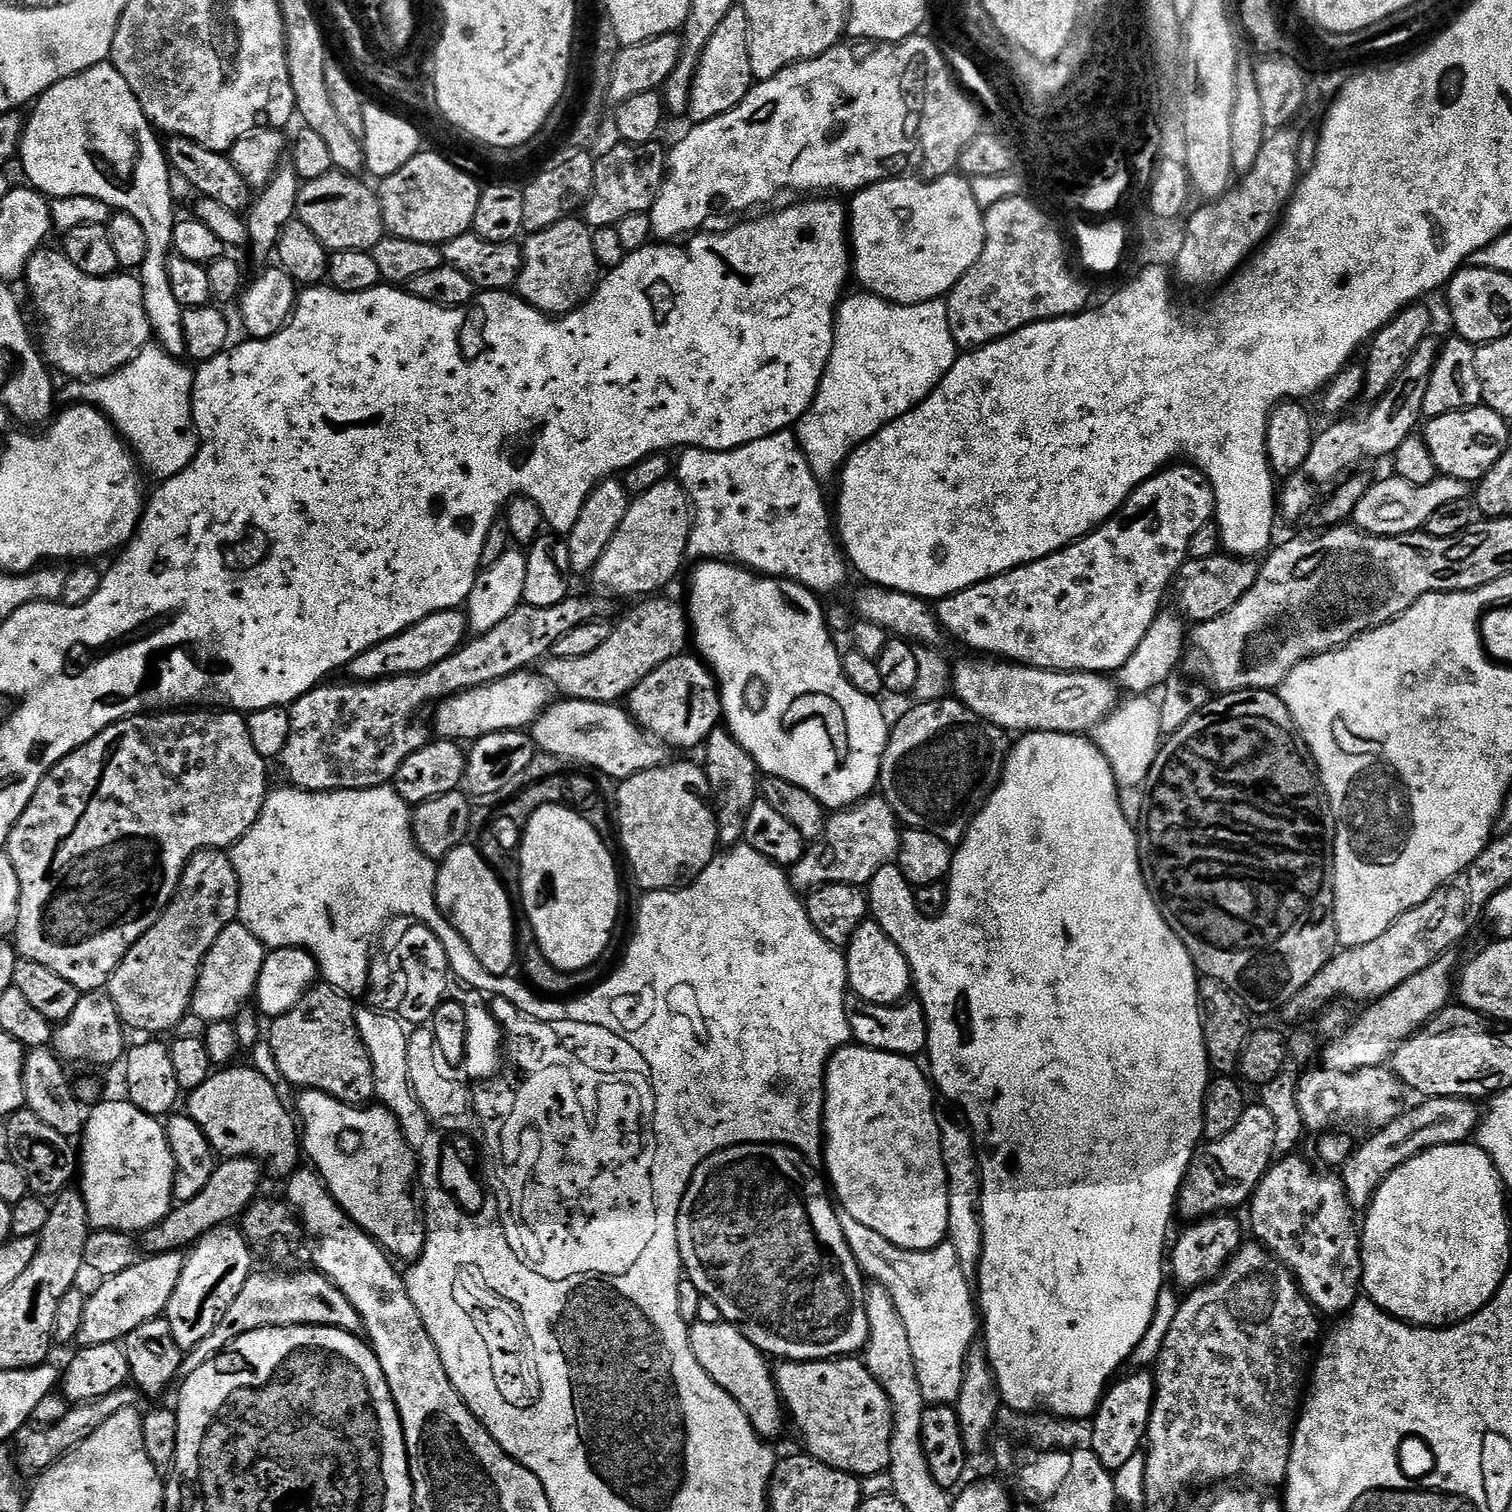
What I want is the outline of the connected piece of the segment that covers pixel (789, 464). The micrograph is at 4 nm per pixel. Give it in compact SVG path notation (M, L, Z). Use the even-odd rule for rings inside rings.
M792 430L776 432L766 438L758 438L758 442L743 444L741 448L735 448L729 452L711 452L705 448L686 448L679 453L680 461L674 464L675 479L684 488L684 493L692 505L694 513L692 518L692 532L688 535L687 559L692 562L703 562L705 560L723 560L739 564L753 572L759 572L761 576L774 576L786 580L797 580L802 586L806 586L812 592L825 594L824 592L836 592L848 580L850 565L834 535L834 520L830 515L830 504L824 501L824 492L821 481L810 470L810 462L806 454L800 449L800 443L796 441L796 433Z

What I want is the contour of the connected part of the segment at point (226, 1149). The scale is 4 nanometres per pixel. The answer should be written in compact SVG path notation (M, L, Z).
M224 1066L213 1071L208 1080L202 1082L202 1086L198 1086L198 1090L187 1093L186 1114L191 1120L198 1122L202 1134L206 1134L212 1151L216 1153L217 1157L237 1160L240 1156L247 1156L249 1160L263 1165L267 1175L269 1172L272 1176L287 1178L302 1164L302 1136L301 1133L296 1133L297 1121L290 1108L290 1113L288 1113L287 1106L280 1101L279 1090L258 1069L236 1067Z

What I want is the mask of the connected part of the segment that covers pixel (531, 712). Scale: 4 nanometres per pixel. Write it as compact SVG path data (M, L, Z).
M521 670L510 674L501 680L495 680L489 684L483 684L477 688L471 688L460 692L456 696L447 696L444 700L435 705L436 717L433 718L431 727L436 727L435 735L442 740L455 740L457 742L471 742L482 738L486 734L495 732L514 732L527 729L536 723L536 720L543 714L544 709L550 703L550 685L543 675L532 673L532 670Z

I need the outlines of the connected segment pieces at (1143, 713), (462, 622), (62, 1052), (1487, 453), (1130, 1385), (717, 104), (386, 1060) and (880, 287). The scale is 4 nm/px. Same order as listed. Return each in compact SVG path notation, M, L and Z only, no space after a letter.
M1148 696L1128 698L1094 729L1094 742L1110 762L1117 785L1125 784L1128 788L1143 785L1162 743L1159 703Z
M451 608L445 612L435 612L422 622L411 624L405 632L394 634L394 638L386 638L386 642L378 642L370 650L358 654L358 658L348 663L347 679L357 684L369 684L375 680L389 680L391 676L425 672L450 658L450 654L457 652L469 636L468 617L463 611Z
M105 991L83 993L70 1018L64 1020L53 1033L53 1049L63 1061L80 1062L94 1066L108 1066L123 1059L126 1052L124 1044L124 1023L117 1014L113 1000Z
M1483 406L1434 416L1427 423L1423 425L1425 428L1422 428L1422 435L1434 460L1436 471L1440 476L1449 476L1455 480L1478 482L1510 442L1509 421Z
M1148 1370L1136 1372L1109 1387L1092 1418L1094 1428L1090 1450L1104 1468L1111 1472L1118 1472L1118 1469L1124 1467L1135 1456L1139 1446L1141 1449L1147 1437L1153 1398L1156 1396L1155 1375Z
M733 6L714 34L706 42L704 51L698 57L699 64L693 74L691 92L688 100L687 115L692 124L701 124L715 116L729 112L746 98L752 88L754 77L750 66L748 49L748 19L743 6Z
M368 1006L357 1007L356 1024L360 1028L360 1037L366 1046L374 1070L374 1078L376 1079L375 1099L392 1112L396 1121L400 1123L400 1128L404 1132L405 1138L408 1139L408 1144L418 1157L419 1175L423 1177L434 1168L436 1170L442 1168L441 1137L436 1137L428 1129L428 1125L430 1125L429 1116L424 1112L409 1084L407 1070L409 1033L406 1031L405 1025L398 1022L396 1017L386 1016Z
M949 174L937 175L927 184L924 180L898 180L899 178L889 178L881 180L879 184L869 184L868 187L860 189L851 197L852 208L848 212L848 226L850 233L850 251L852 253L852 270L854 280L861 284L865 293L873 296L880 296L883 300L888 300L891 304L925 304L927 300L939 300L947 297L954 285L958 283L978 262L978 254L982 254L984 245L984 212L978 206L978 202L972 193L971 183L963 175Z

